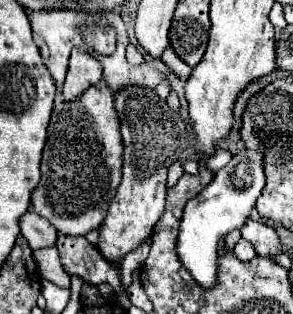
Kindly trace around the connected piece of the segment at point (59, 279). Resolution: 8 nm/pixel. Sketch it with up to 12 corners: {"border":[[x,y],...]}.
{"border":[[55,247],[33,253],[41,277],[67,289],[69,275],[59,267]]}

